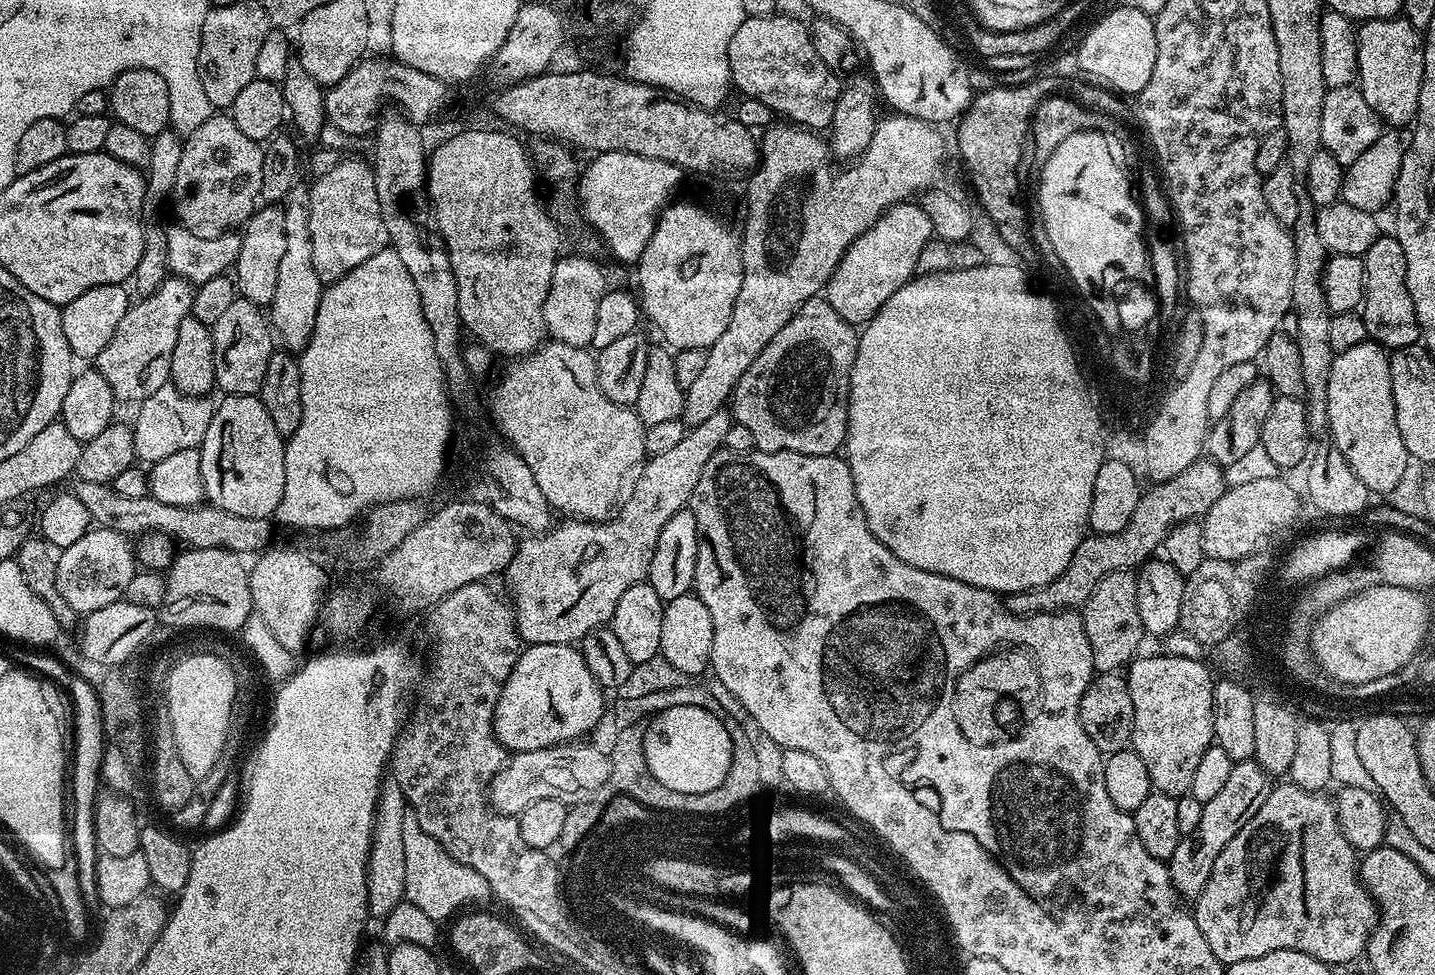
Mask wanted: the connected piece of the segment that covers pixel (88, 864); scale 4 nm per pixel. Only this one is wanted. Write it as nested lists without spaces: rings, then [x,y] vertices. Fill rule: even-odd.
[[[28,650],[22,661],[23,667],[29,673],[43,678],[45,681],[53,680],[56,684],[61,684],[68,691],[68,696],[72,699],[72,728],[70,732],[76,741],[70,744],[70,800],[76,803],[76,813],[71,813],[70,827],[72,832],[74,855],[76,856],[78,886],[81,887],[81,896],[88,906],[100,904],[98,898],[98,882],[96,881],[96,857],[98,849],[96,847],[96,827],[94,826],[93,812],[96,810],[98,791],[102,781],[100,778],[100,767],[106,747],[106,737],[104,735],[104,719],[102,718],[102,706],[100,705],[99,691],[84,676],[79,676],[76,672],[71,672],[60,660],[55,660],[52,656],[39,656],[39,651]]]

